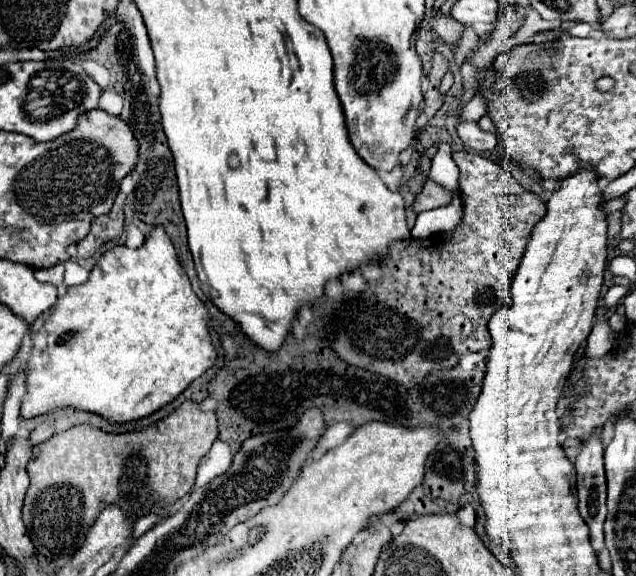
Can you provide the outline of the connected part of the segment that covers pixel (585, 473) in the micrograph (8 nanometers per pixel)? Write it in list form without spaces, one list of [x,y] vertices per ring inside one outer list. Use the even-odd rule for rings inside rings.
[[[602,432],[590,436],[590,440],[582,442],[580,454],[576,458],[576,490],[578,490],[578,512],[590,528],[590,542],[594,552],[600,556],[604,550],[604,532],[602,524],[606,518],[606,474],[604,474],[604,446],[602,446]]]

